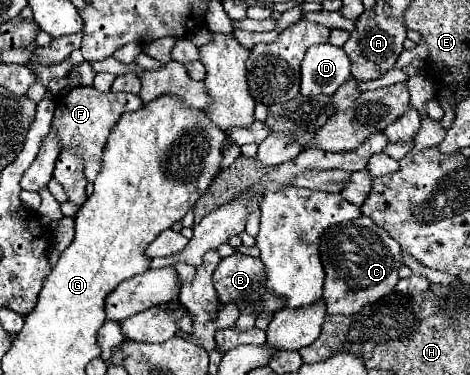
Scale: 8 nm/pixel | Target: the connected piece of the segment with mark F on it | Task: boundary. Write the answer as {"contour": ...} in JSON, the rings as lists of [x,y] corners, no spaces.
{"contour":[[[75,87],[67,95],[57,99],[57,109],[51,125],[61,139],[61,147],[73,147],[85,159],[85,177],[93,183],[97,173],[101,171],[101,157],[113,127],[123,113],[139,111],[141,107],[141,97],[133,93],[99,93],[95,87]]]}

